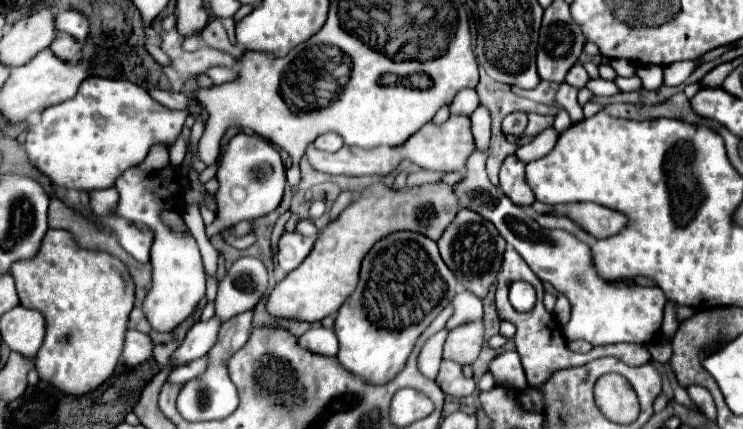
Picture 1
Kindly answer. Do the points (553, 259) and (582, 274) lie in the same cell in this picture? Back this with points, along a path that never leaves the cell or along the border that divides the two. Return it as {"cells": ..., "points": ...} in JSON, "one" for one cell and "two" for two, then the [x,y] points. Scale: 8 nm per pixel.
{"cells":"one","points":[[567,268]]}

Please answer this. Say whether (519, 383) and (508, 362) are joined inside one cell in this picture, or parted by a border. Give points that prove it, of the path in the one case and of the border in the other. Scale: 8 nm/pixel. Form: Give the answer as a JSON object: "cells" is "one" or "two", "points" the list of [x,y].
{"cells":"one","points":[[511,373]]}

